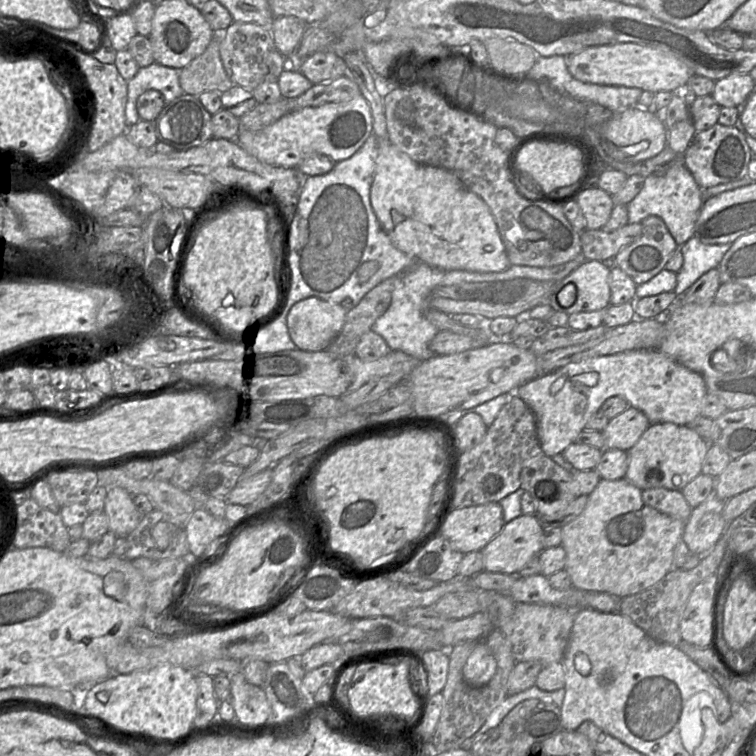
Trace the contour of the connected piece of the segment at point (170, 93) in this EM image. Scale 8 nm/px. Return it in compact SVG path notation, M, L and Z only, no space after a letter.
M154 62L140 68L137 74L127 81L128 98L125 107L127 129L140 121L136 102L145 91L160 91L164 96L165 105L185 94L179 82L180 71Z

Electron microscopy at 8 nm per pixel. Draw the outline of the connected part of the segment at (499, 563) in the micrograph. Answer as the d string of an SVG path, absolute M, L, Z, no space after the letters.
M522 514L505 523L501 532L481 550L484 570L518 576L519 571L544 549L543 530L536 514Z

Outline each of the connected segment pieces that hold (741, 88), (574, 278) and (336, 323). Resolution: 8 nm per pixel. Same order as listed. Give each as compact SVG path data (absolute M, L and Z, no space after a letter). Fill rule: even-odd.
M750 74L730 75L715 81L711 96L720 107L737 107L752 93L754 85Z
M586 260L568 276L557 282L548 304L554 311L567 315L607 309L611 305L610 269L602 261ZM568 283L575 286L577 300L572 306L564 308L558 303L557 295Z
M308 297L291 310L287 327L296 349L308 352L326 350L342 330L347 310L318 297Z

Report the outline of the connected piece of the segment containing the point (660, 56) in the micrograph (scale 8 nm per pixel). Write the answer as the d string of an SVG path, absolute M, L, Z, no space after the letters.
M616 43L588 47L566 57L570 74L577 80L599 85L625 86L658 93L674 92L686 85L692 70L676 57L636 43Z

